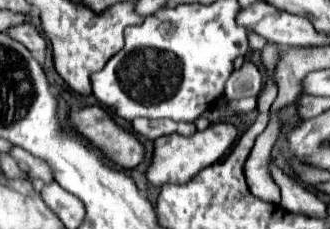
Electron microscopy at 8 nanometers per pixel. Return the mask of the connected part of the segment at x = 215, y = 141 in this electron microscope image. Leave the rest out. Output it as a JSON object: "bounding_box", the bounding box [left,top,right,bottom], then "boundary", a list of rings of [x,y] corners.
{"bounding_box":[145,121,237,187],"boundary":[[[227,121],[209,125],[205,131],[197,131],[191,137],[183,137],[177,133],[159,137],[153,141],[153,159],[145,171],[145,177],[155,187],[161,187],[165,183],[187,183],[201,169],[219,161],[227,153],[227,149],[233,145],[235,139],[237,139],[237,129]]]}

